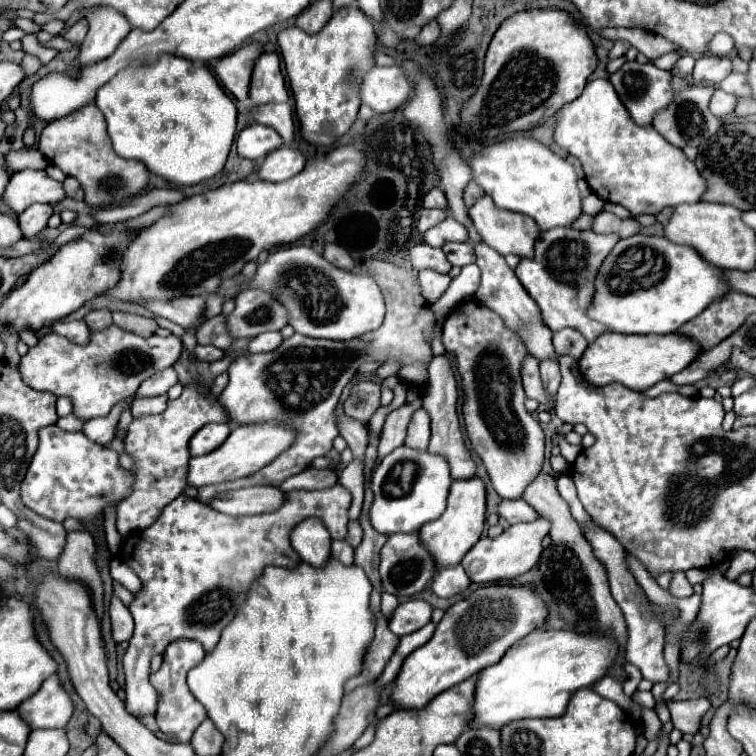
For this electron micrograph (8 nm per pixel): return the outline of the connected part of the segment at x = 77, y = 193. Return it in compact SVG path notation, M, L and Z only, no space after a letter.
M67 177L63 185L65 185L65 189L67 189L67 195L69 195L71 199L83 199L83 189L81 189L81 183L79 183L77 179L71 179L71 177Z

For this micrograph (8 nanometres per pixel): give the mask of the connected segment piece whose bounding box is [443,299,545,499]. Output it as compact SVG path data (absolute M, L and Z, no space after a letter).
M477 299L459 303L443 327L443 345L453 355L465 391L465 431L471 447L481 457L491 483L501 499L519 499L539 475L545 459L541 425L525 409L521 363L527 357L523 341L505 327L503 319Z

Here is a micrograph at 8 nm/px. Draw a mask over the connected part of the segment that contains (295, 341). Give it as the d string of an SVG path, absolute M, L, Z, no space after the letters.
M373 259L369 263L369 269L371 269L371 277L381 287L387 305L387 315L379 329L349 341L311 339L295 333L273 351L259 353L259 355L247 351L235 357L235 361L229 365L227 369L229 385L219 395L219 401L227 411L231 425L277 419L283 423L291 423L293 429L297 431L297 439L295 445L283 451L273 463L263 467L257 475L249 475L229 483L203 485L199 489L199 499L203 503L221 491L231 491L231 489L251 487L251 485L277 485L283 479L307 469L311 459L327 455L333 447L333 439L339 435L335 405L341 397L343 387L355 377L361 363L397 361L399 365L405 367L415 361L425 361L425 363L431 361L433 353L429 341L425 339L425 329L431 329L437 319L435 313L431 311L431 303L423 297L423 289L417 283L417 279L405 267L397 267L393 263L379 261L379 259Z

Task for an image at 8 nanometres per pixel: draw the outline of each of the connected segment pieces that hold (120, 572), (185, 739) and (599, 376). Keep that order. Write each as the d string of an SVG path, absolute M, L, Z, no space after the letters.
M111 559L111 577L119 583L123 583L131 593L137 593L141 589L141 581L139 577L133 573L131 567L127 567L123 561L119 559Z
M173 641L163 655L163 665L157 673L151 675L151 685L157 689L157 725L163 733L167 735L175 735L177 743L189 743L193 731L207 719L207 713L203 709L203 705L199 705L199 701L195 701L195 697L191 697L191 691L185 683L185 677L189 673L189 669L193 669L195 665L199 665L205 657L205 651L201 647L201 643L197 641Z
M603 333L599 335L579 359L583 377L593 385L623 383L633 391L643 391L663 379L671 379L675 373L683 371L701 353L701 345L693 337L671 333L671 335L621 335Z

